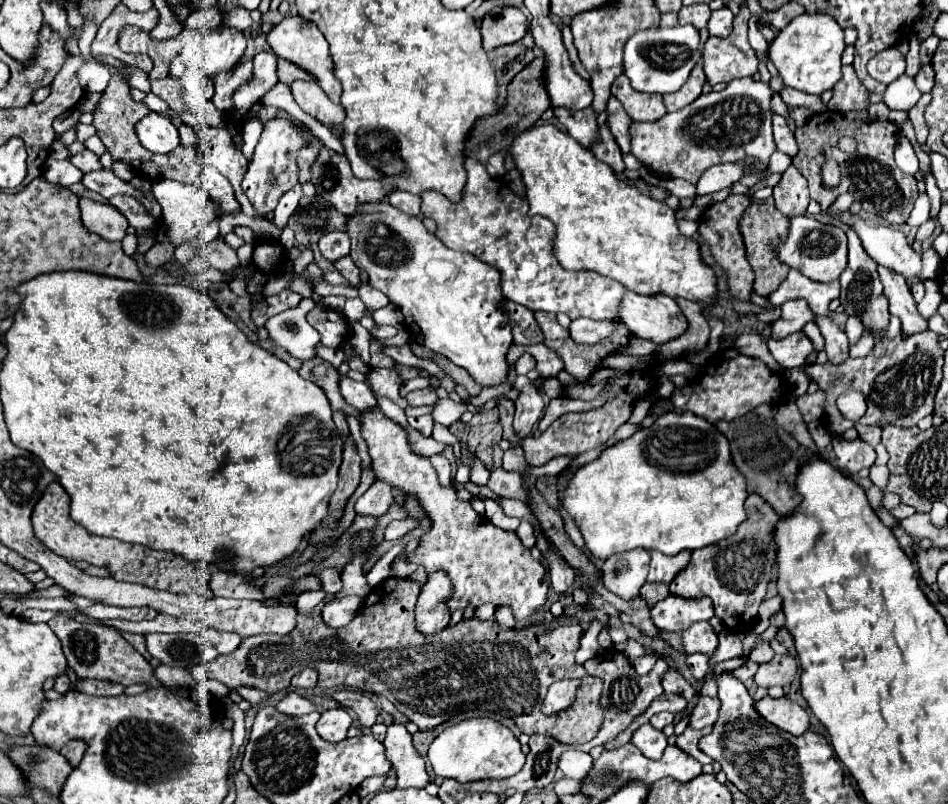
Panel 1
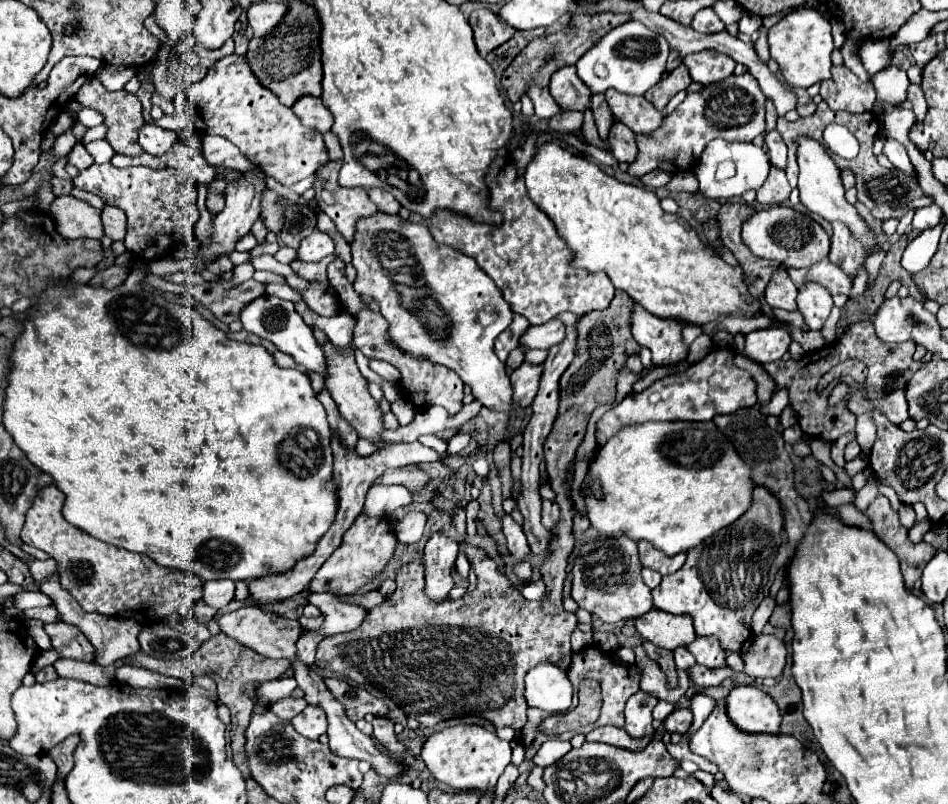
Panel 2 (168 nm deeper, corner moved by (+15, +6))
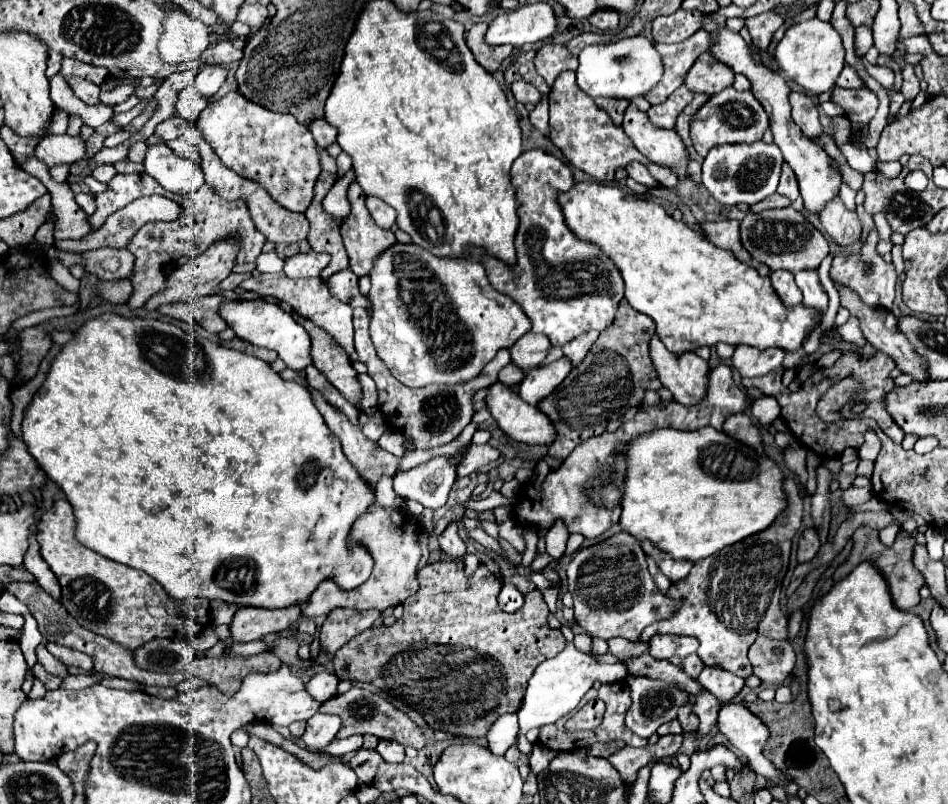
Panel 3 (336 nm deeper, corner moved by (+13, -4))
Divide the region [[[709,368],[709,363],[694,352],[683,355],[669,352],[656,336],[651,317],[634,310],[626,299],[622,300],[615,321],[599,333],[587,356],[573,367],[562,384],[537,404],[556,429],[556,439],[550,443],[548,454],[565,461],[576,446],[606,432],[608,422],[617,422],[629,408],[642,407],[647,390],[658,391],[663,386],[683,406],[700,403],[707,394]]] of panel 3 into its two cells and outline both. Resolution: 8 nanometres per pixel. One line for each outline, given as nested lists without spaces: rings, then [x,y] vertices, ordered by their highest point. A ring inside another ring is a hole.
[[[626,299],[618,306],[615,321],[599,333],[589,353],[574,366],[567,378],[537,408],[549,417],[556,429],[556,439],[548,454],[565,461],[576,446],[606,432],[608,422],[617,422],[629,408],[642,407],[647,390],[663,386],[650,356],[650,343],[656,335],[651,317],[637,312]]]
[[[656,335],[650,343],[650,356],[659,381],[683,406],[700,403],[708,388],[709,363],[694,352],[676,355],[669,352]]]

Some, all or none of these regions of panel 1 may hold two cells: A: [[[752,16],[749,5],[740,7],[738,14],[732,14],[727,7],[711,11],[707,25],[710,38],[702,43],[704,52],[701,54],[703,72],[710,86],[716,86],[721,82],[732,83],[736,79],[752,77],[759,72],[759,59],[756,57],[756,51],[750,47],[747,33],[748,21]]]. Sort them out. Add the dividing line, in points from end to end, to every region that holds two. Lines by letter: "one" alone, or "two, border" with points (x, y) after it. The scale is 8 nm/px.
A: two, border (735, 14), (732, 18), (732, 30), (728, 35), (725, 37), (710, 37)

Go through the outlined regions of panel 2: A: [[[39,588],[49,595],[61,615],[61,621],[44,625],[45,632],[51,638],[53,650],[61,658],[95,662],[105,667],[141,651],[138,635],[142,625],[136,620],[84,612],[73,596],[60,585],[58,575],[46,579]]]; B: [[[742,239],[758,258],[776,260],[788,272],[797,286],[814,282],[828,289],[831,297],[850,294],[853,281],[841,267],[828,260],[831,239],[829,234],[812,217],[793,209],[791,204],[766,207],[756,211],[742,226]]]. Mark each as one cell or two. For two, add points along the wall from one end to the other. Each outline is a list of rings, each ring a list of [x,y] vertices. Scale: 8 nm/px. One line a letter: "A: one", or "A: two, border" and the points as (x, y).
A: two, border (61, 621), (73, 623), (86, 637), (94, 647), (95, 661)
B: two, border (827, 258), (821, 258), (810, 266), (798, 268), (789, 266), (785, 268)

